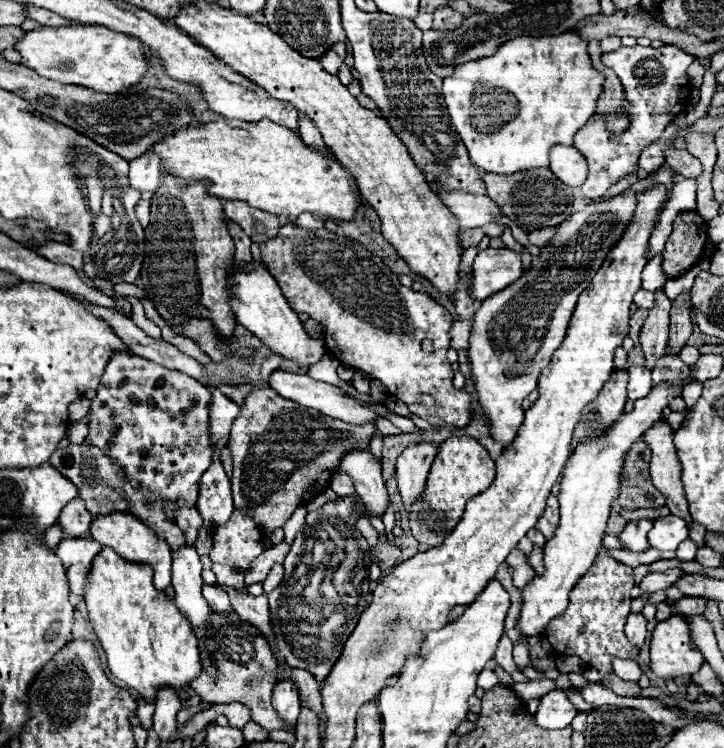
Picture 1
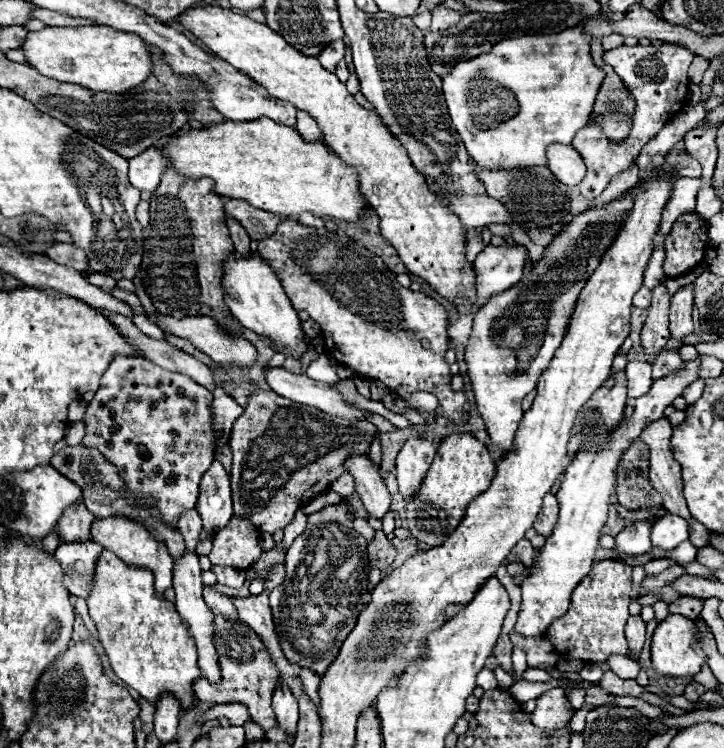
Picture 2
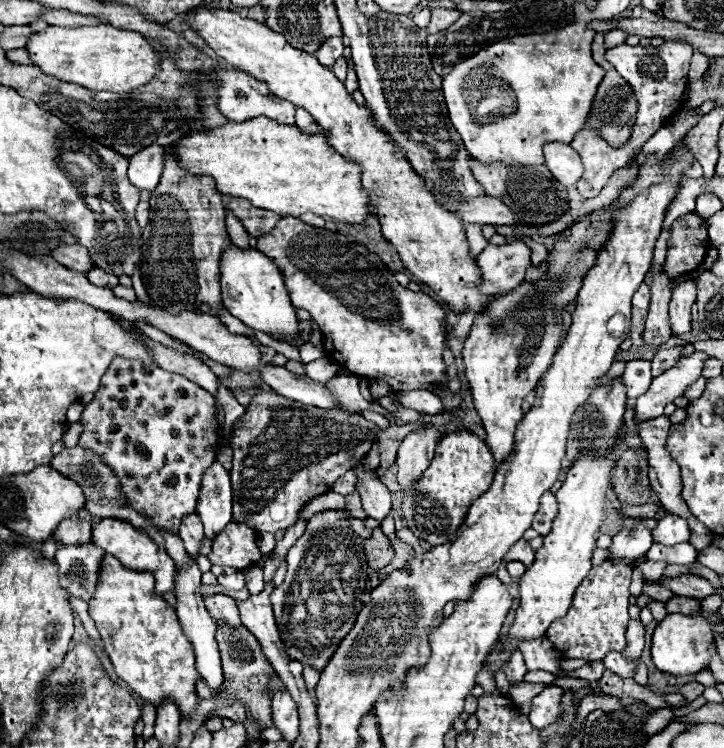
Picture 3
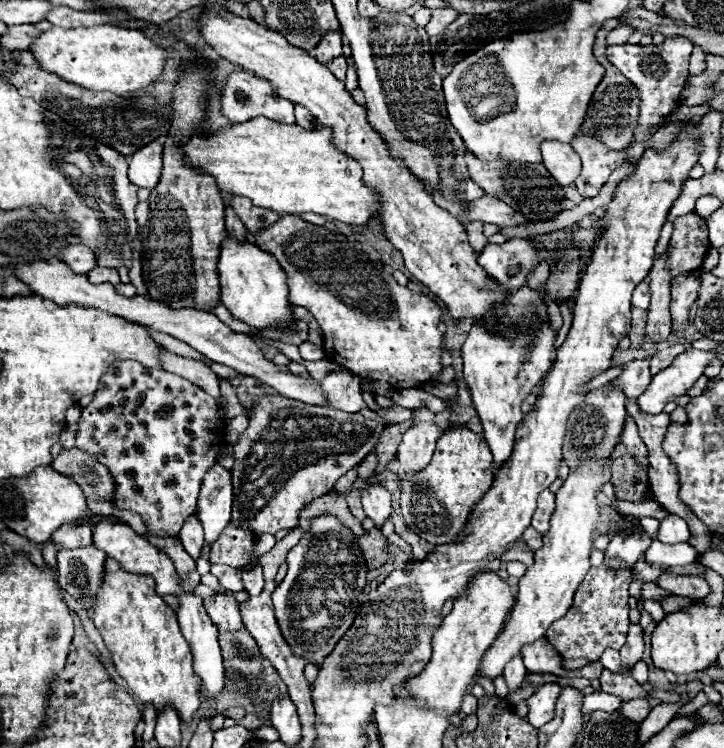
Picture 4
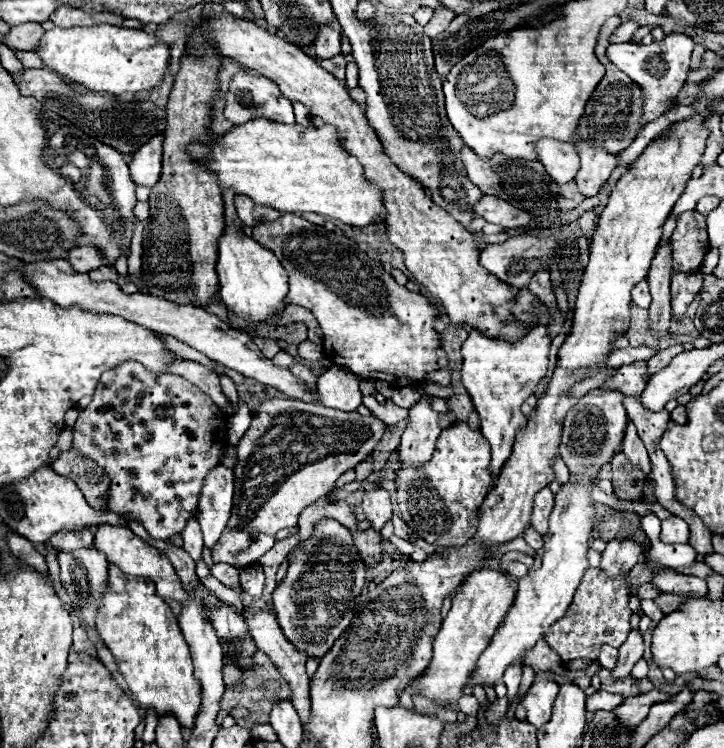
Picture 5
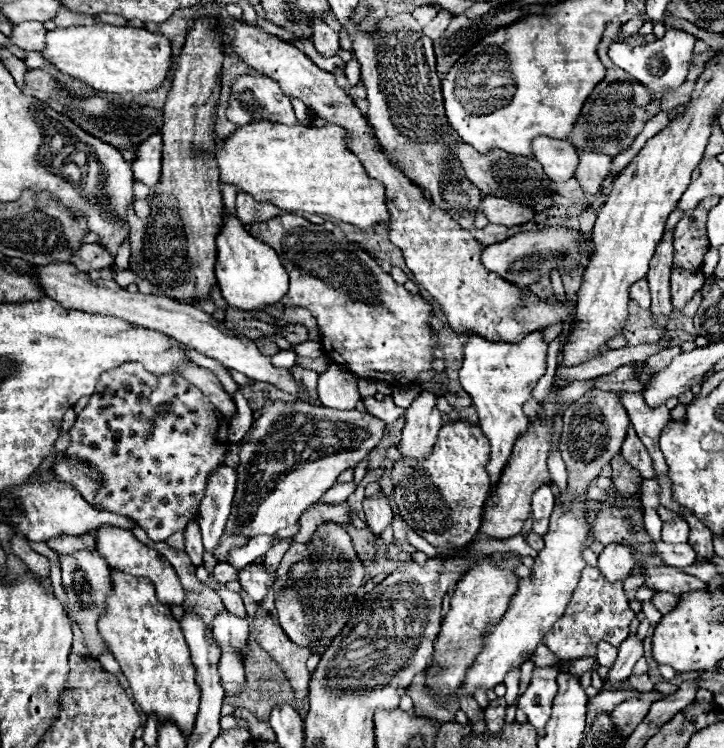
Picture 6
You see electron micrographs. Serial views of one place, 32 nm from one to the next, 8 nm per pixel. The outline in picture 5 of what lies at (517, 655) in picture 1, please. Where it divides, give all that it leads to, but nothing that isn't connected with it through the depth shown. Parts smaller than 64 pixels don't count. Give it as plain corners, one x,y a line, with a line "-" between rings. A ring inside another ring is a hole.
514,662
514,664
510,664
508,670
504,672
504,678
502,678
504,684
508,686
508,694
506,694
506,698
508,698
510,704
514,702
514,698
516,698
516,694
518,694
520,678
522,678
522,662

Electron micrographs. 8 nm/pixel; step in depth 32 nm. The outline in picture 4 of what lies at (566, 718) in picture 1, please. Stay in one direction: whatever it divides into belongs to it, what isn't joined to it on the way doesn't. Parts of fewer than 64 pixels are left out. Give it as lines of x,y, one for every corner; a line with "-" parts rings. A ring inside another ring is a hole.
540,682
536,684
536,692
526,700
528,704
528,722
534,728
544,726
554,718
556,698
560,694
560,686
556,682

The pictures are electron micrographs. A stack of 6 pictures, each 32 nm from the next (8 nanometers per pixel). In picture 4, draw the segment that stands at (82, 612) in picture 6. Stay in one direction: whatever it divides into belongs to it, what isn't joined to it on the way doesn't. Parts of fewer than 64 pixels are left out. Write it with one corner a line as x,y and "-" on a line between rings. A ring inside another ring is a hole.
94,546
58,550
58,582
74,600
86,606
88,618
94,614
96,596
104,582
106,556

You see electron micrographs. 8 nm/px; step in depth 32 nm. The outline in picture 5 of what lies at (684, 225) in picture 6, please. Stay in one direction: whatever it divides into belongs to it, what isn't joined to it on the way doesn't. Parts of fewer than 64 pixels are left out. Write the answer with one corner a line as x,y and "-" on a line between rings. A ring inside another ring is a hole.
690,210
678,218
676,230
672,232
672,268
676,272
698,270
706,252
706,216
698,210

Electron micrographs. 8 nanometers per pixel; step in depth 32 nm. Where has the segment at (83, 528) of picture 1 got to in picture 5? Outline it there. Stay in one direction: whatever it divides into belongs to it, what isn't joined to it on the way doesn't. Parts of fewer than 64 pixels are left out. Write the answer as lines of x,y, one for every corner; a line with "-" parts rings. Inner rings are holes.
90,530
82,532
58,532
50,538
48,542
54,550
58,552
68,552
68,550
78,550
78,548
94,548
94,534

